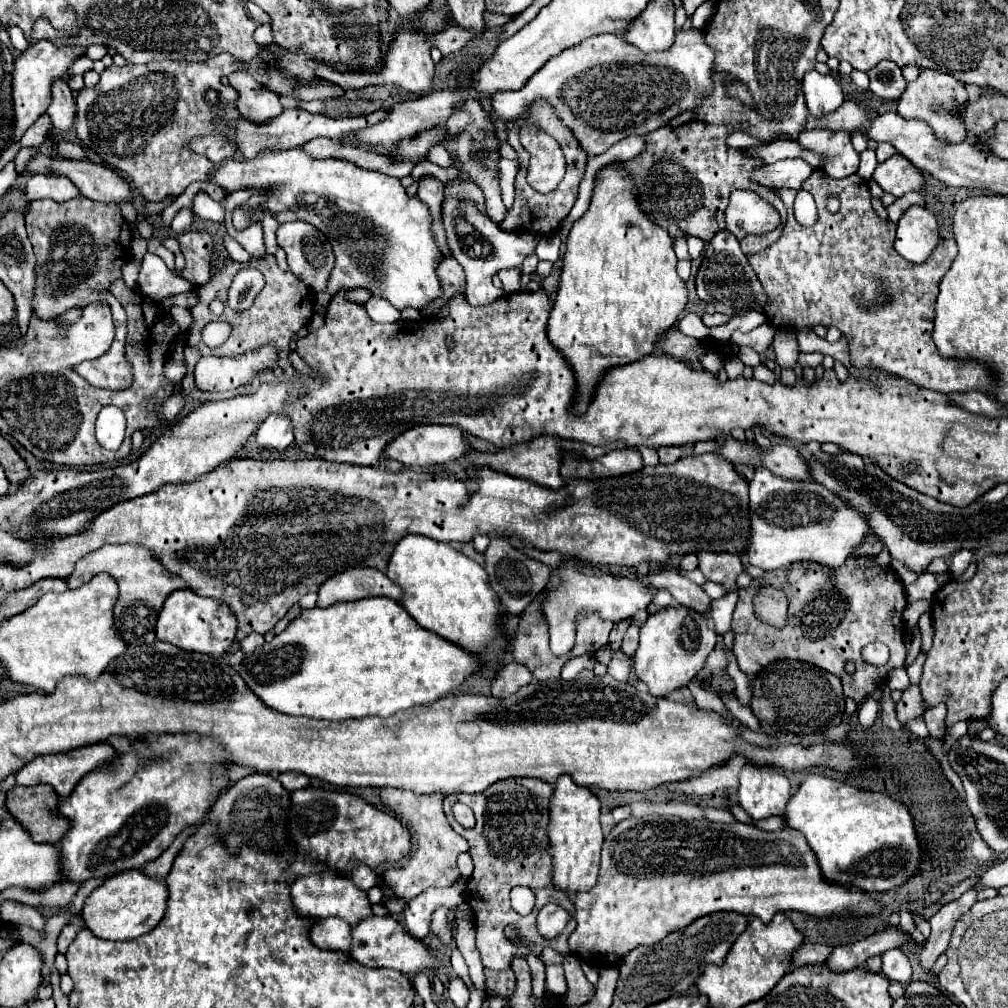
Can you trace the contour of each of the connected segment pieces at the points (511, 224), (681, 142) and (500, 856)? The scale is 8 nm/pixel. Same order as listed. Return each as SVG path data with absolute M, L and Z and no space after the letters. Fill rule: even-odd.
M536 101L532 105L532 109L526 113L524 119L516 121L516 123L508 123L508 143L514 147L514 151L518 153L518 159L520 159L520 171L518 171L518 177L516 177L516 197L514 197L514 205L512 209L508 209L504 221L500 223L500 227L504 227L506 231L524 231L524 233L534 233L534 235L554 235L558 231L558 225L564 221L564 217L570 213L574 201L576 201L576 195L578 195L578 183L582 181L582 175L584 175L584 169L586 169L586 159L588 155L580 149L578 141L574 139L574 135L560 123L560 119L554 115L552 107L548 107L544 101ZM528 123L536 123L540 129L544 129L548 135L552 135L562 151L564 151L564 157L566 157L566 173L563 180L559 183L558 187L548 193L548 195L524 195L524 179L526 179L526 165L528 165L528 153L524 151L524 147L520 145L520 129Z
M690 121L680 127L666 125L648 133L646 151L636 159L626 161L626 167L634 175L644 213L652 217L654 223L668 229L672 237L694 235L710 241L716 231L726 227L724 209L728 205L730 191L734 189L756 191L778 209L784 221L786 207L778 191L752 181L752 173L764 167L764 161L748 155L744 149L728 147L726 137L730 133L730 125L708 125L704 121Z
M510 777L492 783L486 791L474 795L450 795L444 797L444 813L456 833L468 839L470 843L470 857L474 861L474 873L466 883L464 897L474 911L476 917L476 947L482 957L482 965L488 969L508 969L514 955L526 957L528 945L536 945L534 951L542 947L554 947L558 953L568 953L568 937L576 929L576 921L570 919L570 925L554 937L544 939L536 927L538 911L548 903L558 903L570 915L574 915L572 899L566 891L554 887L552 883L552 855L550 855L550 839L548 839L548 801L554 787L532 777ZM452 803L466 803L474 815L476 825L472 829L464 829L452 817L450 805ZM516 885L526 885L536 895L536 907L530 915L518 915L510 907L510 891ZM512 925L518 931L518 941L512 941L504 935L504 929Z

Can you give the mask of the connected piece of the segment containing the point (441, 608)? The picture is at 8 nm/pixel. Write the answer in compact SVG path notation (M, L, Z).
M410 533L396 543L386 575L400 585L404 593L400 603L420 627L444 639L448 637L448 641L464 645L464 649L472 653L480 653L484 665L494 665L502 659L506 643L496 625L502 613L500 599L490 587L488 575L480 563L466 557L452 543Z

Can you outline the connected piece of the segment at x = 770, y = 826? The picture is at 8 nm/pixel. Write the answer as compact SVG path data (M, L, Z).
M768 817L768 819L754 821L754 825L764 831L780 831L786 827L786 821L784 821L784 817Z

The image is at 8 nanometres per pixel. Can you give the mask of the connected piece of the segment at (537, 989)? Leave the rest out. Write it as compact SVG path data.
M529 953L527 958L532 977L532 994L540 997L545 989L545 964L533 953Z

